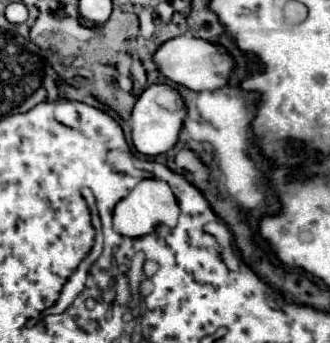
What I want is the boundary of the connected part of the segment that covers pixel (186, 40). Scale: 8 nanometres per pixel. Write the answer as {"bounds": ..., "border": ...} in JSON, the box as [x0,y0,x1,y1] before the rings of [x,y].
{"bounds":[152,35,234,91],"border":[[[180,35],[180,37],[174,37],[174,39],[162,43],[154,51],[152,59],[154,59],[154,65],[158,67],[158,71],[166,79],[170,79],[182,87],[188,87],[192,91],[214,91],[214,89],[226,85],[232,75],[232,69],[234,69],[234,61],[226,53],[226,49],[216,47],[204,39],[196,39],[192,35]]]}

